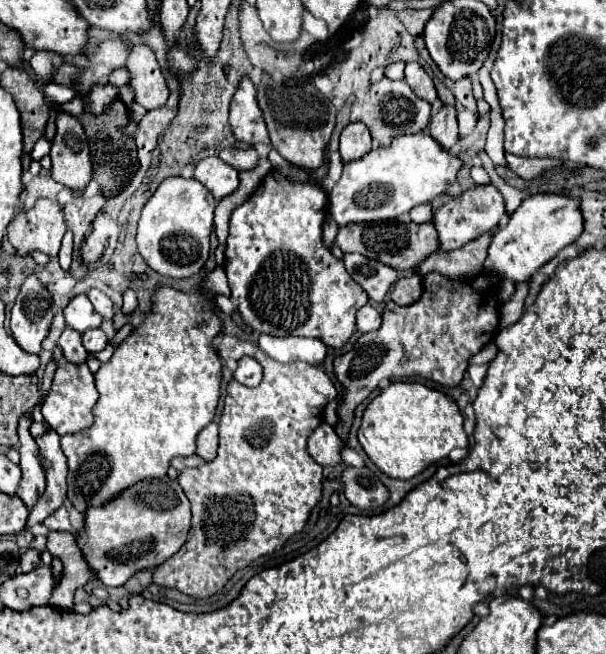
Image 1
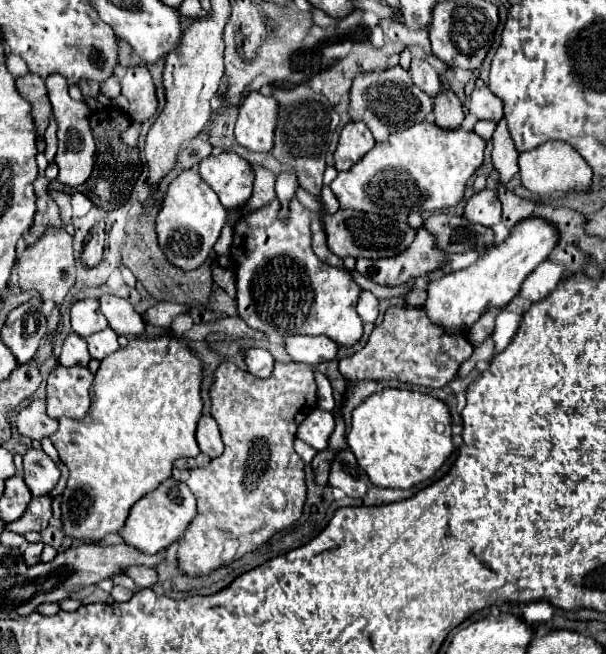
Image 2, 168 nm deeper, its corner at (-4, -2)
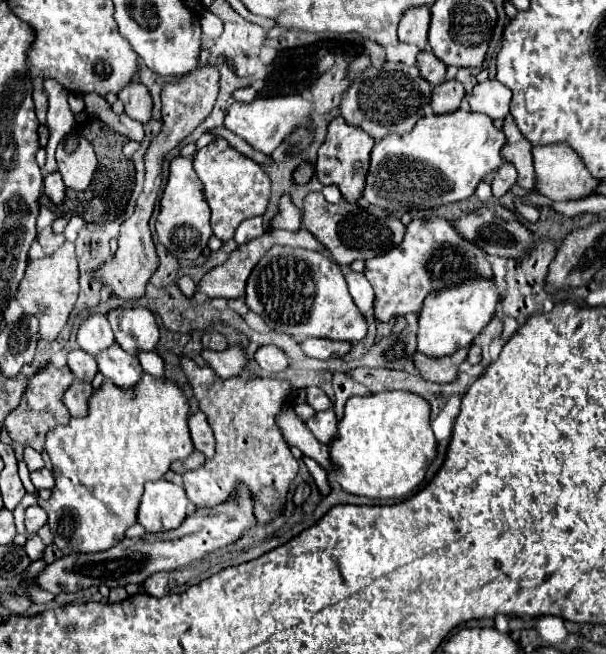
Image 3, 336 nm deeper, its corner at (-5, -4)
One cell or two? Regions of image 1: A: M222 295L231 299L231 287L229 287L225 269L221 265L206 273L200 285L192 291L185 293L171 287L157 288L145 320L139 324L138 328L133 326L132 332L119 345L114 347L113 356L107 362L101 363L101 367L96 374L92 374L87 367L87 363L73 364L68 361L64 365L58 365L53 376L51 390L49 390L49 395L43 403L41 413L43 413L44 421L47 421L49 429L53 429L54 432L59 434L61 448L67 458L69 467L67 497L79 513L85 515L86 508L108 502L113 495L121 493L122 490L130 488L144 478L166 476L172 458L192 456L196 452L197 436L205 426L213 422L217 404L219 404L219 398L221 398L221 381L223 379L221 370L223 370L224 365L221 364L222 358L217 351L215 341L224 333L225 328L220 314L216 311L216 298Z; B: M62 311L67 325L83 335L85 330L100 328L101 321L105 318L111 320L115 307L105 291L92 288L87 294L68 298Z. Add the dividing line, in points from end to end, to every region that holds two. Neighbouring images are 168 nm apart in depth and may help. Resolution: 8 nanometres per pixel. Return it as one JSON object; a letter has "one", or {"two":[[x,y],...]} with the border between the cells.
{"A":{"two":[[94,375],[94,386],[98,396],[91,411],[92,423],[79,431],[60,437]]},"B":{"two":[[87,294],[93,308],[104,318]]}}

